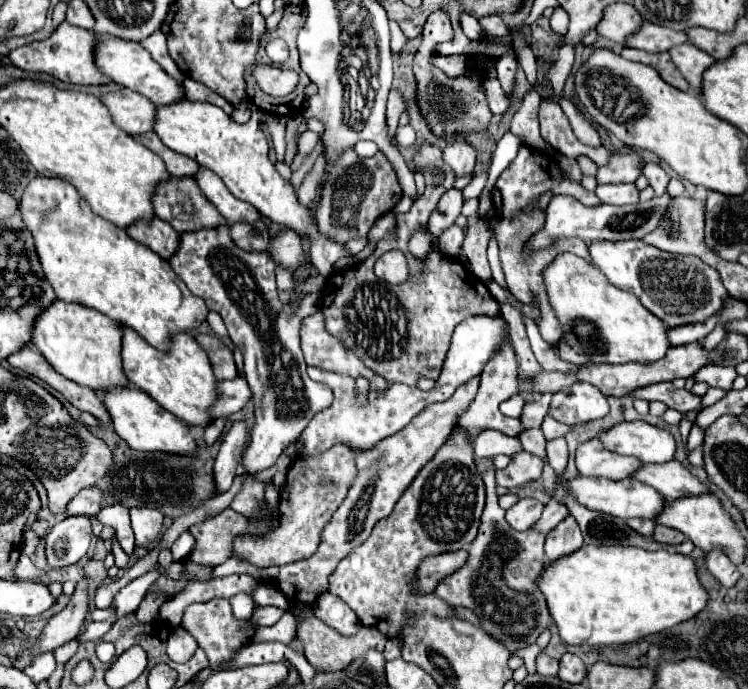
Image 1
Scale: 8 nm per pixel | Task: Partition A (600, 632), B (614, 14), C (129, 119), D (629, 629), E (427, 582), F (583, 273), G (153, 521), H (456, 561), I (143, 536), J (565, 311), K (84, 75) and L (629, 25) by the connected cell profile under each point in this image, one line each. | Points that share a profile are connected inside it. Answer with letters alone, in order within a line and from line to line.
A D
B L
C
E H
F J
G I
K

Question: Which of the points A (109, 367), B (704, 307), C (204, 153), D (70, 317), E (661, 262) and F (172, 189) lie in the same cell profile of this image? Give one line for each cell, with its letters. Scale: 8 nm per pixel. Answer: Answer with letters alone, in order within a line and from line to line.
A D
B E
C
F

